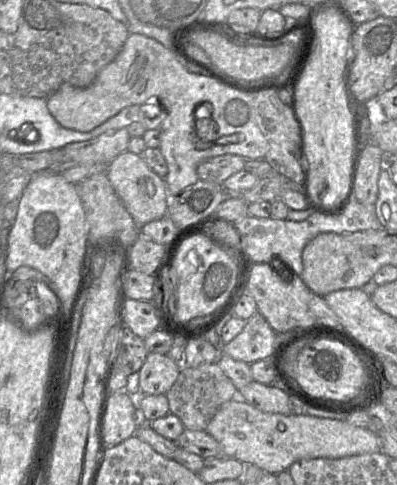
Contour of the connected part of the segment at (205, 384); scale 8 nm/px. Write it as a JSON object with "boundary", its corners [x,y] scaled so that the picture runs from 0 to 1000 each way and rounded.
{"boundary":[[[544,746],[499,757],[456,757],[443,786],[416,812],[426,833],[426,852],[446,858],[466,885],[516,889],[554,837],[599,819],[599,804]]]}

